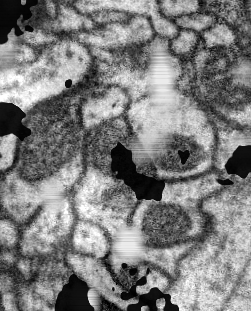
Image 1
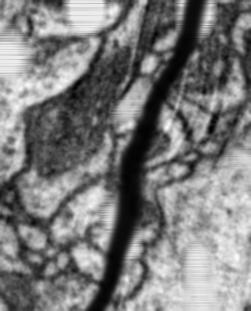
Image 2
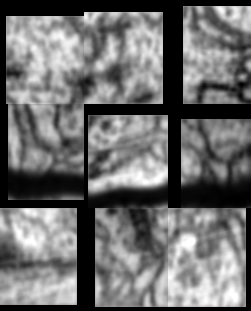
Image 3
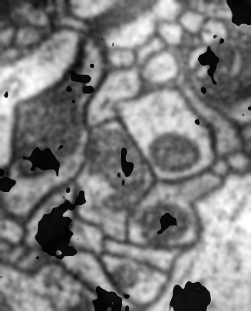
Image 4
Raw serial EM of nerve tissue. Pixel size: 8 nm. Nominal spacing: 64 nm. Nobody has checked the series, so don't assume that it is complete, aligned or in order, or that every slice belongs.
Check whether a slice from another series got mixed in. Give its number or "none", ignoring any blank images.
3

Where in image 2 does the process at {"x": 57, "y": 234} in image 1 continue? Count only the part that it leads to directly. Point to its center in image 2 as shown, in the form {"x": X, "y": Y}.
{"x": 70, "y": 225}

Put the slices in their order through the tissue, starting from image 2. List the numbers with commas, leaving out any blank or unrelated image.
2, 4, 1

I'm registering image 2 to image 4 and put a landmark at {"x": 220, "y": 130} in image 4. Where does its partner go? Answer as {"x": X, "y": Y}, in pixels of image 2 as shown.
{"x": 200, "y": 123}

